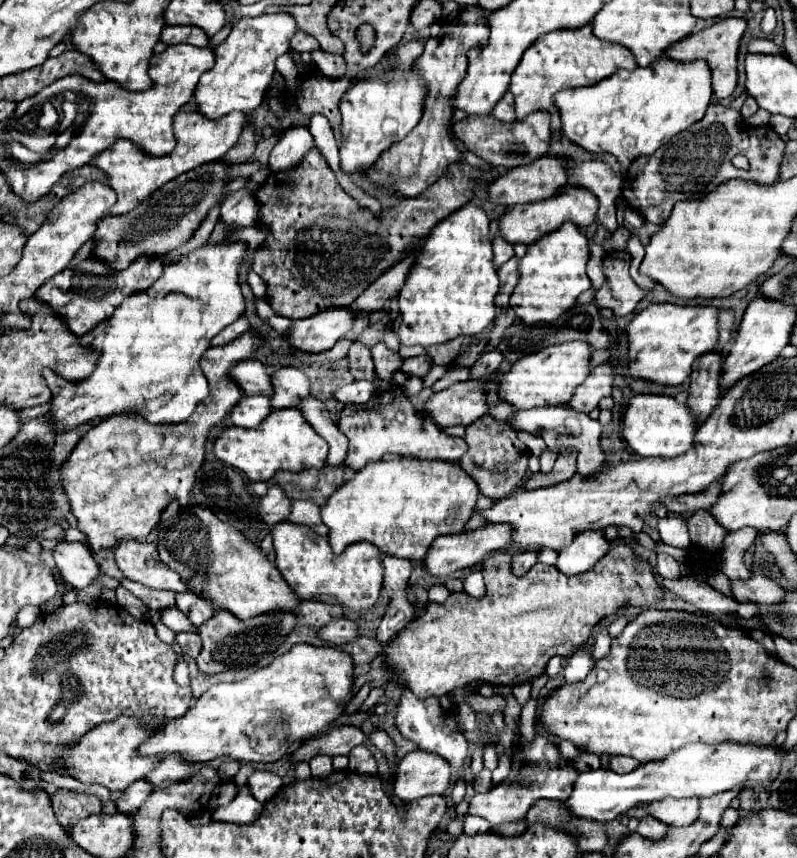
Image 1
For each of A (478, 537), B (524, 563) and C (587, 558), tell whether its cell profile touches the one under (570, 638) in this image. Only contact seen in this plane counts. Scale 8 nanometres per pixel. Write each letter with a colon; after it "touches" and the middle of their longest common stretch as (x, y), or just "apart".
A: touches (488, 556)
B: touches (514, 573)
C: touches (583, 571)

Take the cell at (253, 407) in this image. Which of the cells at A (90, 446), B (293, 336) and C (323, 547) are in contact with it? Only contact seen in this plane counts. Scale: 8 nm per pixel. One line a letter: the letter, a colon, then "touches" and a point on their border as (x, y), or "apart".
A: touches (228, 413)
B: apart
C: apart

